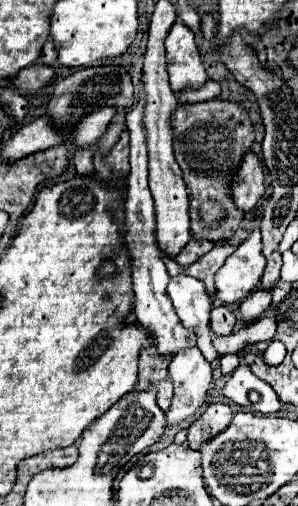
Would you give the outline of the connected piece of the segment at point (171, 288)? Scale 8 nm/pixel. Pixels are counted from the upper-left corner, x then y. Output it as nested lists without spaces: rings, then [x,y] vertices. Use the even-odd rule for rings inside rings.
[[[188,275],[172,277],[166,291],[180,321],[186,325],[186,329],[196,333],[198,349],[202,351],[202,355],[208,361],[214,361],[218,353],[210,343],[210,311],[216,305],[216,297],[206,291],[202,281]]]

